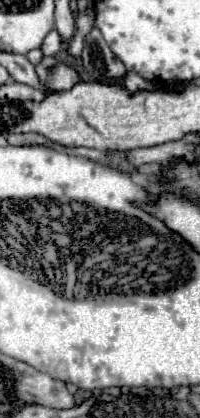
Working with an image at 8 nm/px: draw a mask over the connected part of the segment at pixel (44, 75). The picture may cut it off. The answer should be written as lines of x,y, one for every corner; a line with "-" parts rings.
43,56
43,60
35,66
35,72
45,88
49,90
71,90
81,78
75,68
63,64
55,56

